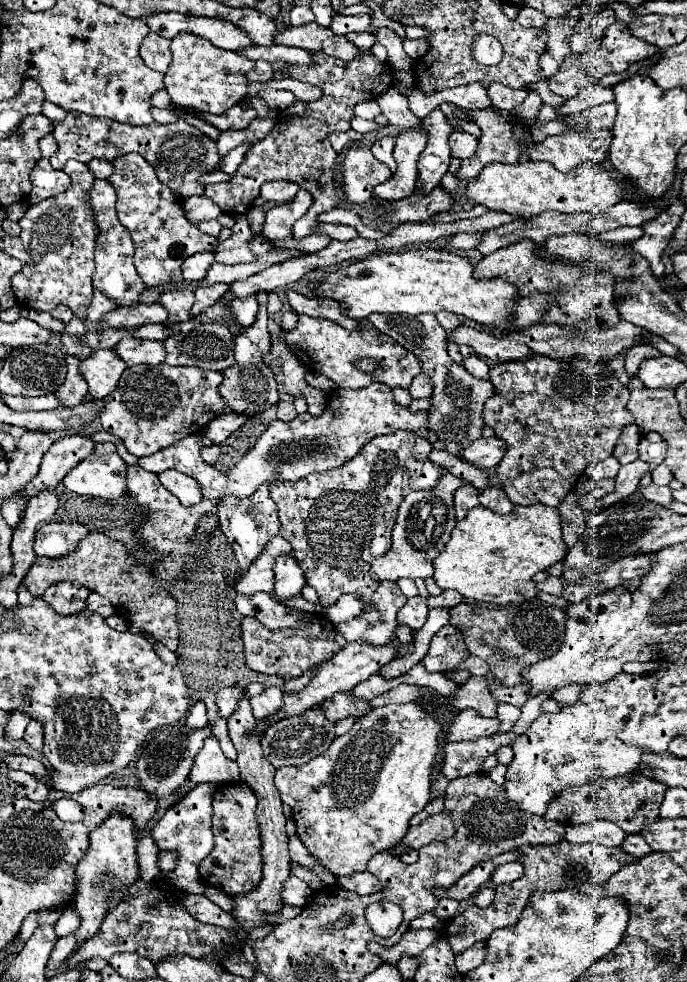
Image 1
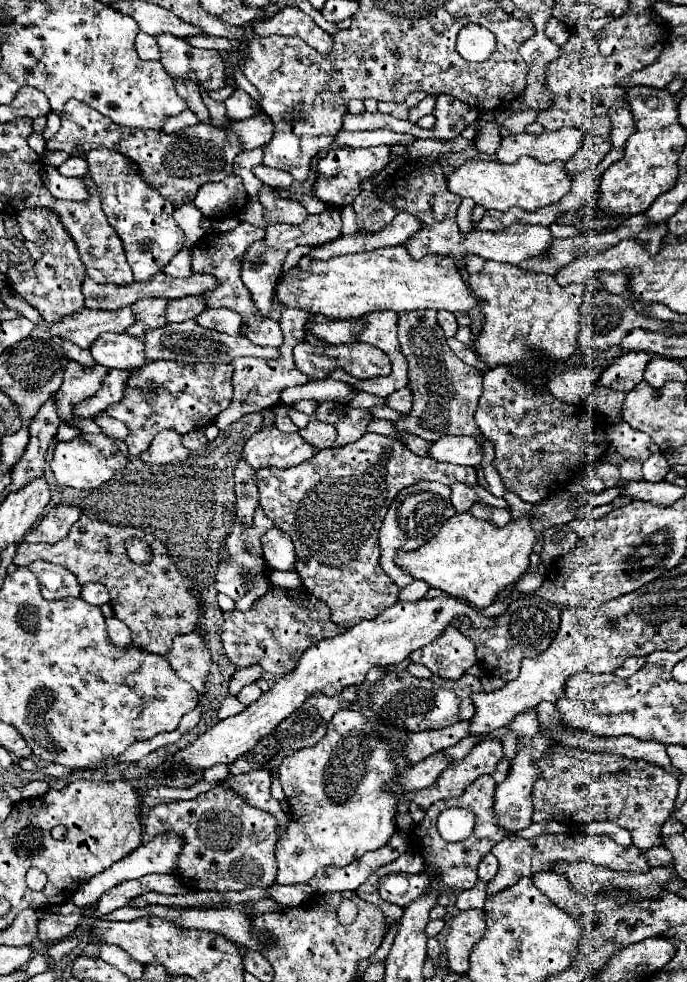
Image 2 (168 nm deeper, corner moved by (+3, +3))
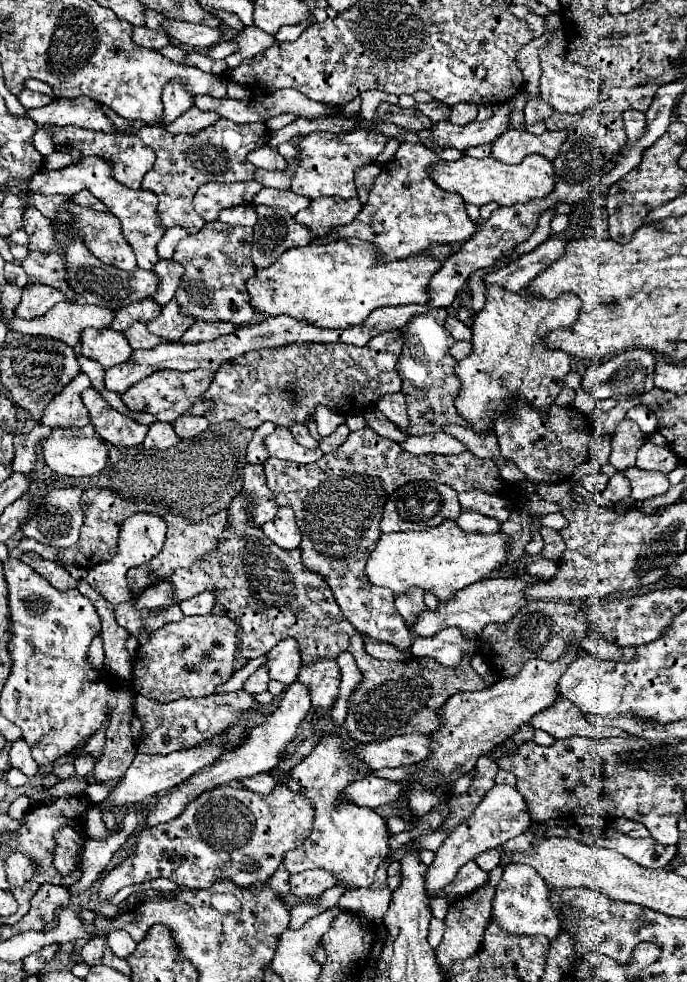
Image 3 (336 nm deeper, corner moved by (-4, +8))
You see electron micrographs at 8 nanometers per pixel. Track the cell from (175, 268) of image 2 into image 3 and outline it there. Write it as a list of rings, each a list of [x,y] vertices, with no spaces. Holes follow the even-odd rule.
[[[160,259],[154,269],[160,275],[160,291],[156,291],[154,299],[160,299],[160,303],[166,305],[180,287],[180,279],[186,273],[186,269],[174,259]]]

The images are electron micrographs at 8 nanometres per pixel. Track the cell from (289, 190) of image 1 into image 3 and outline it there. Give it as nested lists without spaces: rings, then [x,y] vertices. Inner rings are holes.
[[[260,147],[260,149],[252,151],[248,155],[248,161],[254,163],[258,169],[266,169],[266,171],[286,171],[286,167],[288,167],[284,157],[272,147]]]

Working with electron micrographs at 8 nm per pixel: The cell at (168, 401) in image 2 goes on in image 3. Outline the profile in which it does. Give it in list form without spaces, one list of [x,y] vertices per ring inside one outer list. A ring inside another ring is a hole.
[[[162,369],[156,371],[154,375],[142,379],[134,387],[130,387],[124,395],[122,401],[130,411],[138,413],[150,413],[156,417],[156,421],[166,421],[172,423],[182,415],[206,415],[214,403],[210,399],[204,399],[204,393],[208,391],[214,371],[204,371],[204,369],[194,369],[194,371],[176,371],[176,369]]]

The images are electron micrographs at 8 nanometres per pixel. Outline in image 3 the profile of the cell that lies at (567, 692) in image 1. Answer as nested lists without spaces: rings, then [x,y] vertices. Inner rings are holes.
[[[560,697],[554,707],[548,707],[544,711],[540,711],[540,715],[534,715],[530,719],[530,725],[534,725],[534,729],[542,729],[548,735],[552,735],[554,739],[568,739],[574,735],[582,735],[582,737],[622,737],[622,739],[632,739],[630,733],[618,731],[614,727],[606,727],[606,725],[592,725],[584,719],[584,715],[580,713],[580,709]]]

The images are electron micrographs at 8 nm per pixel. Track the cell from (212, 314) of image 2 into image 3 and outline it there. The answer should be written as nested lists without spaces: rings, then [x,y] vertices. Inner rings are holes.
[[[198,319],[184,335],[182,343],[200,343],[200,341],[214,341],[220,335],[228,335],[236,329],[234,323],[224,323],[224,321],[202,321]]]

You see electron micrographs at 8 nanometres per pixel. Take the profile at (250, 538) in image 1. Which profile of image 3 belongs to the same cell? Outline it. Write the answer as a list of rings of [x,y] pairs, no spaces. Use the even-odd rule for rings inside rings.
[[[262,423],[254,431],[254,437],[248,443],[248,451],[246,451],[246,461],[250,465],[258,465],[258,463],[264,463],[264,459],[268,459],[268,451],[264,451],[264,437],[270,435],[274,429],[276,429],[274,423]]]

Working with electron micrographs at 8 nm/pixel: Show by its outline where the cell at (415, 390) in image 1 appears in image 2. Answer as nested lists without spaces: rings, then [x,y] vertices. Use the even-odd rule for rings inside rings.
[[[401,388],[389,396],[385,396],[385,406],[389,406],[391,410],[399,412],[399,414],[407,414],[411,410],[411,398],[413,398],[413,392],[409,392],[409,388]]]

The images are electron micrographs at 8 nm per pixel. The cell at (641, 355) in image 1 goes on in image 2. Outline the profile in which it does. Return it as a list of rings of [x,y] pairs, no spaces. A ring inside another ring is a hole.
[[[627,352],[615,358],[599,376],[599,386],[617,390],[617,392],[631,392],[635,384],[643,380],[643,372],[651,354],[647,352]]]

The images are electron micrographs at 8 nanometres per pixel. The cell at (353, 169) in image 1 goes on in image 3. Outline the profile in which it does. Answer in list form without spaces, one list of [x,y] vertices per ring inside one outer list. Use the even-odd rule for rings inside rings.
[[[350,131],[348,135],[308,135],[300,141],[298,169],[292,179],[292,191],[296,195],[318,199],[318,197],[356,197],[354,173],[358,167],[374,163],[384,151],[388,139],[372,131]]]

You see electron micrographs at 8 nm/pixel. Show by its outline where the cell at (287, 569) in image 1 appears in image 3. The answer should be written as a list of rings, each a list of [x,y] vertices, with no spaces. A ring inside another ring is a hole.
[[[290,507],[278,509],[276,517],[262,525],[262,531],[270,541],[274,541],[280,549],[286,549],[286,551],[298,549],[300,539],[302,539],[296,519],[294,519],[294,511]]]

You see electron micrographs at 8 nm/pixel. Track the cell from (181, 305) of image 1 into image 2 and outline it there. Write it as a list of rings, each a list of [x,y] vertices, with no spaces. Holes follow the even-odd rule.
[[[145,298],[139,300],[137,304],[133,304],[133,312],[137,312],[137,324],[133,324],[133,328],[129,328],[129,336],[137,336],[141,338],[145,330],[151,328],[163,328],[165,322],[165,308],[167,308],[165,298]]]

